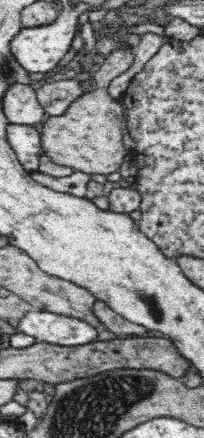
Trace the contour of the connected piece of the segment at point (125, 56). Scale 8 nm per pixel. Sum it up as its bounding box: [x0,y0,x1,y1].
[40,50,135,175]

